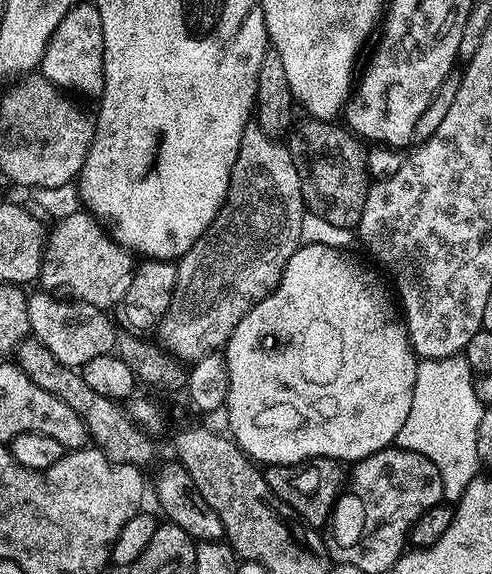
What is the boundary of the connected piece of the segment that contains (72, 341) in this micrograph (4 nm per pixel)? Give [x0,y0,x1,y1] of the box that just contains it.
[27,293,116,369]

